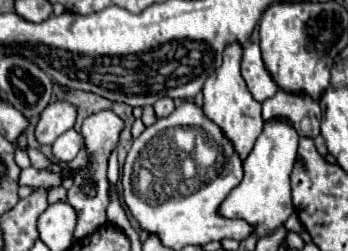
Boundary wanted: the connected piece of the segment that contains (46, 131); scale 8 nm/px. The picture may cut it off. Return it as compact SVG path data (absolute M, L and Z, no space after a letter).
M54 101L50 103L36 125L36 139L44 145L52 145L58 135L72 129L76 123L76 105L70 101Z

